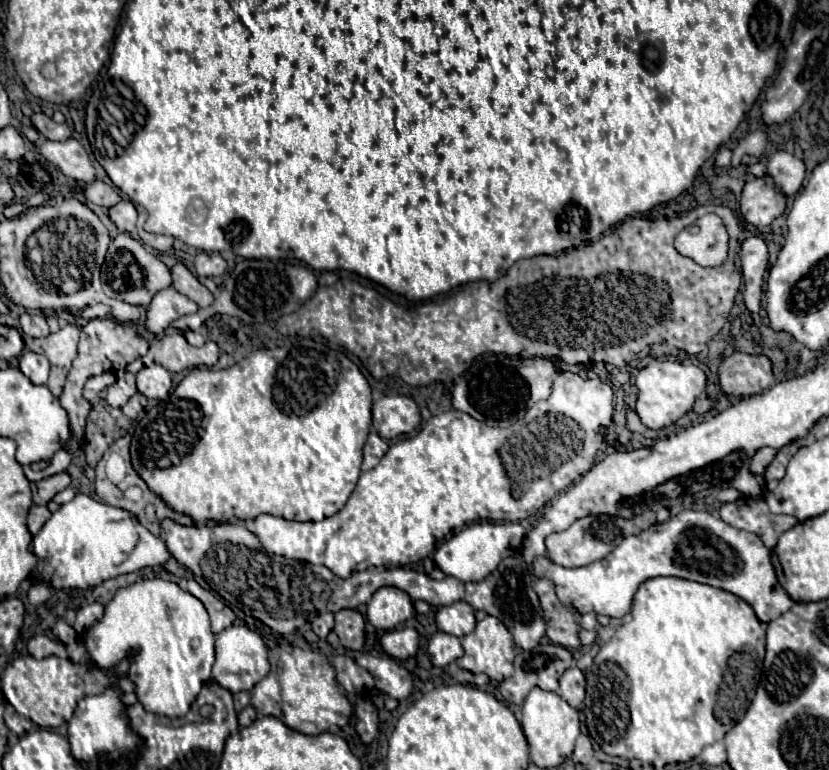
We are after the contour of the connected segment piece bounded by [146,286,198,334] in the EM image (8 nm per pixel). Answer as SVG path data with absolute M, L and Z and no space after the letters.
M172 286L164 288L150 302L146 328L154 334L162 334L176 318L194 314L196 310L198 310L198 306L188 296L176 292Z

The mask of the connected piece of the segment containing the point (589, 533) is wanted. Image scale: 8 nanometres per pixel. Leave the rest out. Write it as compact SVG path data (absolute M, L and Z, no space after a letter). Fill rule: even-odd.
M642 512L640 516L634 516L632 520L620 518L620 516L608 516L608 514L598 514L598 516L584 516L580 520L576 520L568 530L558 532L558 534L550 534L546 538L546 548L548 548L548 558L564 568L580 568L580 566L588 566L596 560L602 560L604 556L608 556L608 552L612 552L612 548L616 548L616 544L620 544L620 540L624 536L634 536L644 532L644 528L650 528L656 522L656 514L654 512Z

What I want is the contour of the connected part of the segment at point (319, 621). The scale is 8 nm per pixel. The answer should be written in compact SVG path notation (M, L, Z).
M327 612L319 614L312 622L312 630L322 640L326 640L328 634L332 631L335 619L334 614Z

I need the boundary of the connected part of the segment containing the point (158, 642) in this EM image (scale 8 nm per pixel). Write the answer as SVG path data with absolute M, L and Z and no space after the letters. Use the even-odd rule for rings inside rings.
M160 578L120 588L106 604L104 618L86 630L84 642L92 660L104 670L140 646L140 652L132 658L128 678L136 684L140 704L148 712L168 718L180 718L188 712L214 664L214 634L204 604L178 584Z

